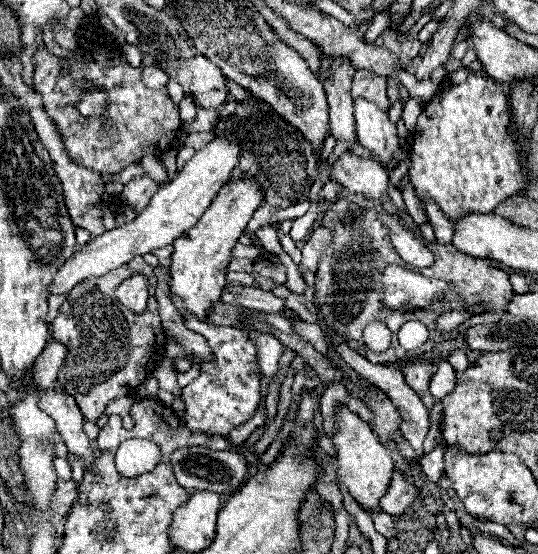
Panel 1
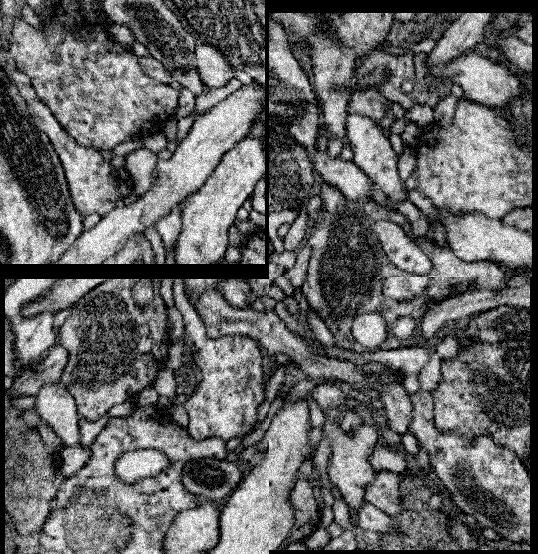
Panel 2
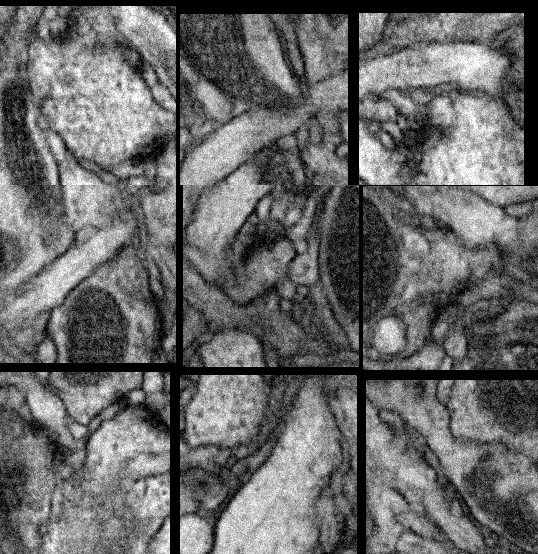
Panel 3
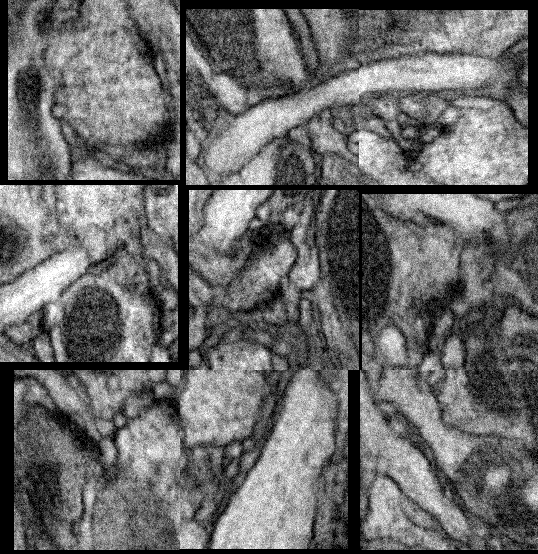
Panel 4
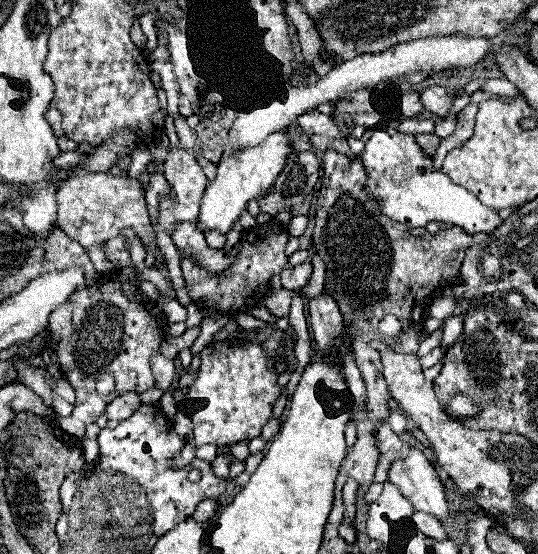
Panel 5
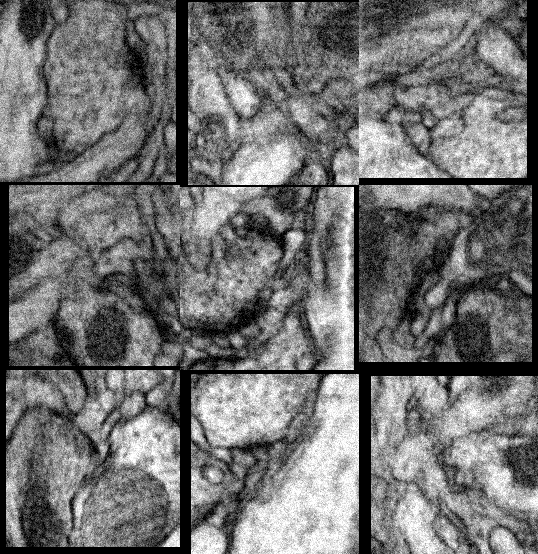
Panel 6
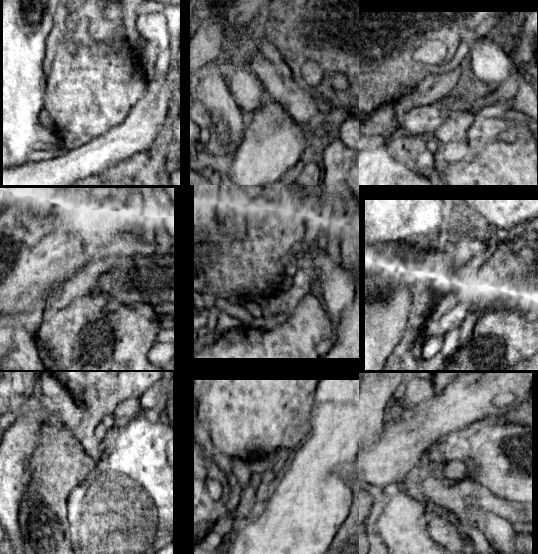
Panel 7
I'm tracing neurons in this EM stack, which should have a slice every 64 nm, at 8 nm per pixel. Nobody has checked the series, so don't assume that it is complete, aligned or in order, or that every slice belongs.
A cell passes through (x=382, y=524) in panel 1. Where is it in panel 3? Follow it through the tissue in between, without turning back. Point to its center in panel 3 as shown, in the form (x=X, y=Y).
(x=410, y=546)

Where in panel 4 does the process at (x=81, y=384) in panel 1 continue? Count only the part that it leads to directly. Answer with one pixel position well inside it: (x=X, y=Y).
(x=106, y=322)

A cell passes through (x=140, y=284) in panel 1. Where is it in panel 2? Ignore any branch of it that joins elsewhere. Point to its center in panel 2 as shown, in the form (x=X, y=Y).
(x=143, y=293)

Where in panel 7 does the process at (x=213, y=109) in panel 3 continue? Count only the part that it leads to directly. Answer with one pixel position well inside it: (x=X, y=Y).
(x=246, y=86)

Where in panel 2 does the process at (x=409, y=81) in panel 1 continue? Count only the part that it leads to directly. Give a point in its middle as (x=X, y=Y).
(x=422, y=115)

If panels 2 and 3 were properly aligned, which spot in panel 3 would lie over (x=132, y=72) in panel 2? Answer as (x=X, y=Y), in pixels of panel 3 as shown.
(x=139, y=96)

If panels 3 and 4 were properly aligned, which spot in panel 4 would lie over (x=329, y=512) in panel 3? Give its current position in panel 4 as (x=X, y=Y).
(x=322, y=501)

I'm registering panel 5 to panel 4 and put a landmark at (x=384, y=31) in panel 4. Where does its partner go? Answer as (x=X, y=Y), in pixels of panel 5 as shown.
(x=395, y=13)

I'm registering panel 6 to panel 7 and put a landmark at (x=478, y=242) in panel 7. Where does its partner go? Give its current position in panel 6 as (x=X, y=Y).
(x=464, y=213)

